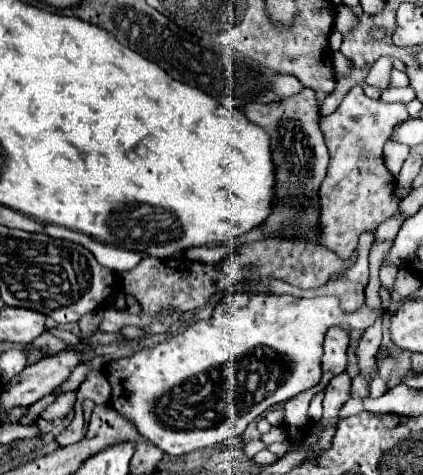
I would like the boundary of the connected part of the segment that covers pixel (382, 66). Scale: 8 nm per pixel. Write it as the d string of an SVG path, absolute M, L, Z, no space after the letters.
M379 57L375 61L375 65L371 67L365 83L369 83L371 86L381 87L383 91L388 88L388 86L382 86L387 79L389 79L389 71L393 69L393 59L391 57Z

